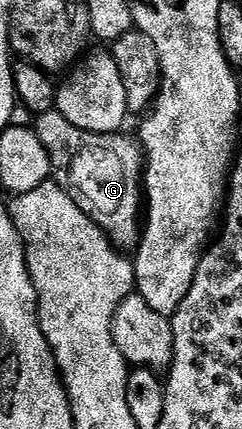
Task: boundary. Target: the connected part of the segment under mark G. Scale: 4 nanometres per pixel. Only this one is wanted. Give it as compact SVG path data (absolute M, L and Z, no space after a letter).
M60 112L53 113L40 113L37 114L36 120L32 126L34 134L44 143L44 147L50 155L50 166L53 172L56 174L57 184L63 186L67 193L70 194L70 198L73 199L80 207L80 211L87 213L91 219L94 220L97 225L102 228L103 233L110 238L112 242L119 250L127 251L126 249L133 250L137 246L140 240L140 206L144 201L144 150L137 140L134 141L130 137L125 137L125 132L119 131L116 133L108 134L94 134L89 133L86 130L81 130L80 127L73 126Z

